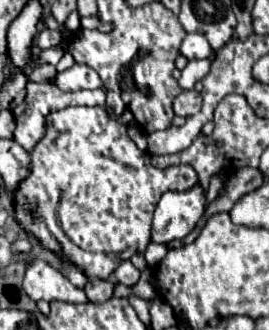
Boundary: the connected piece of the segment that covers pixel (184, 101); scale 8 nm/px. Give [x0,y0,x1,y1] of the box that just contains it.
[173,89,201,117]

